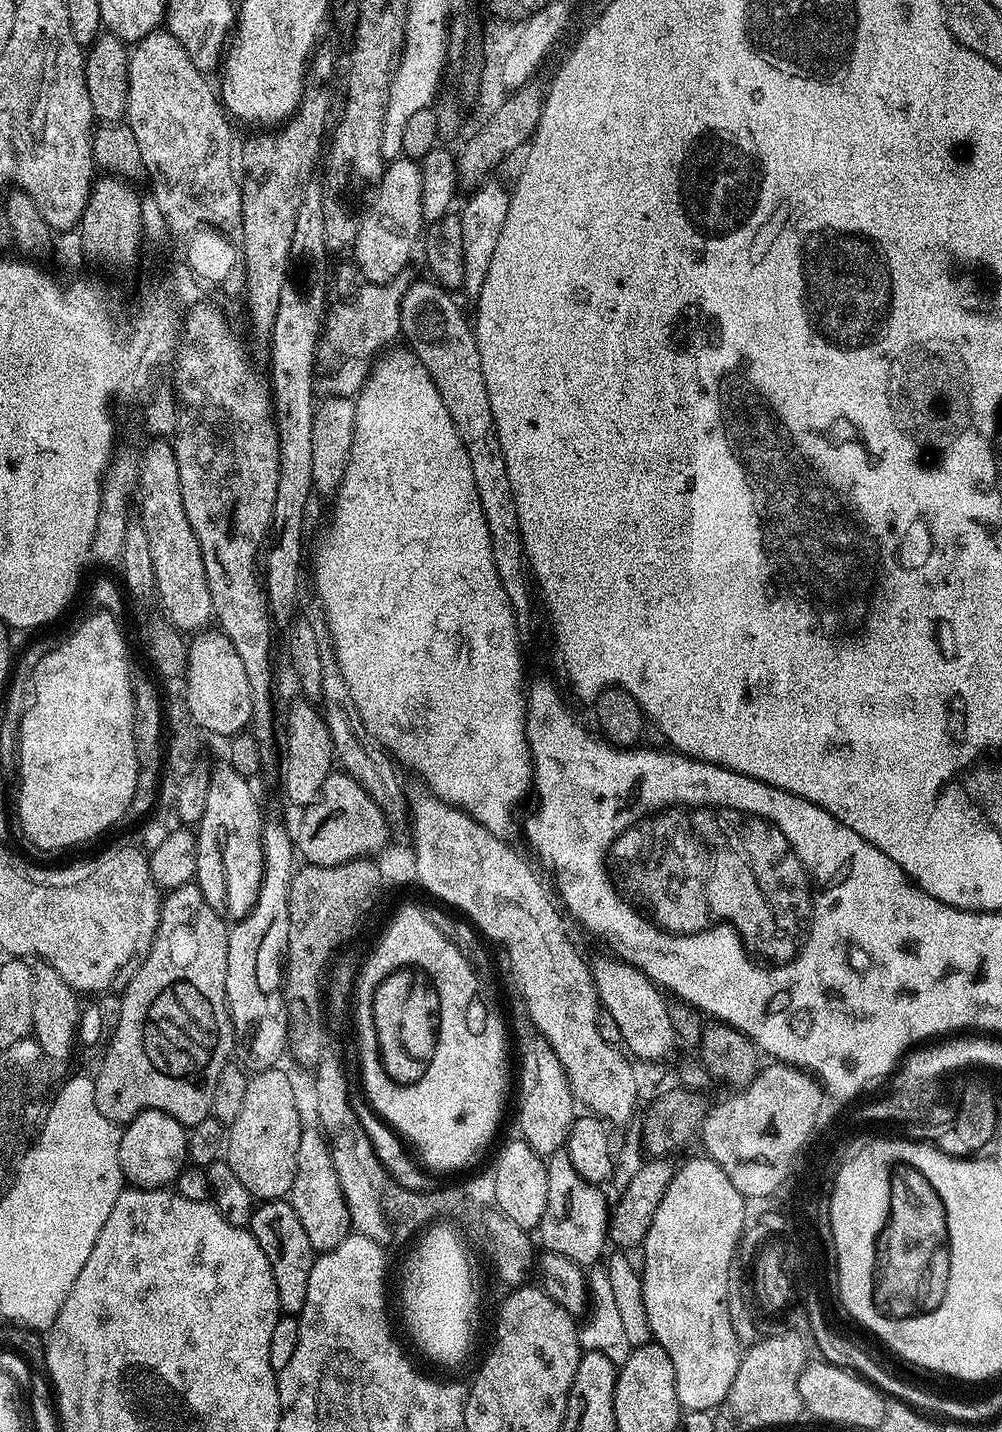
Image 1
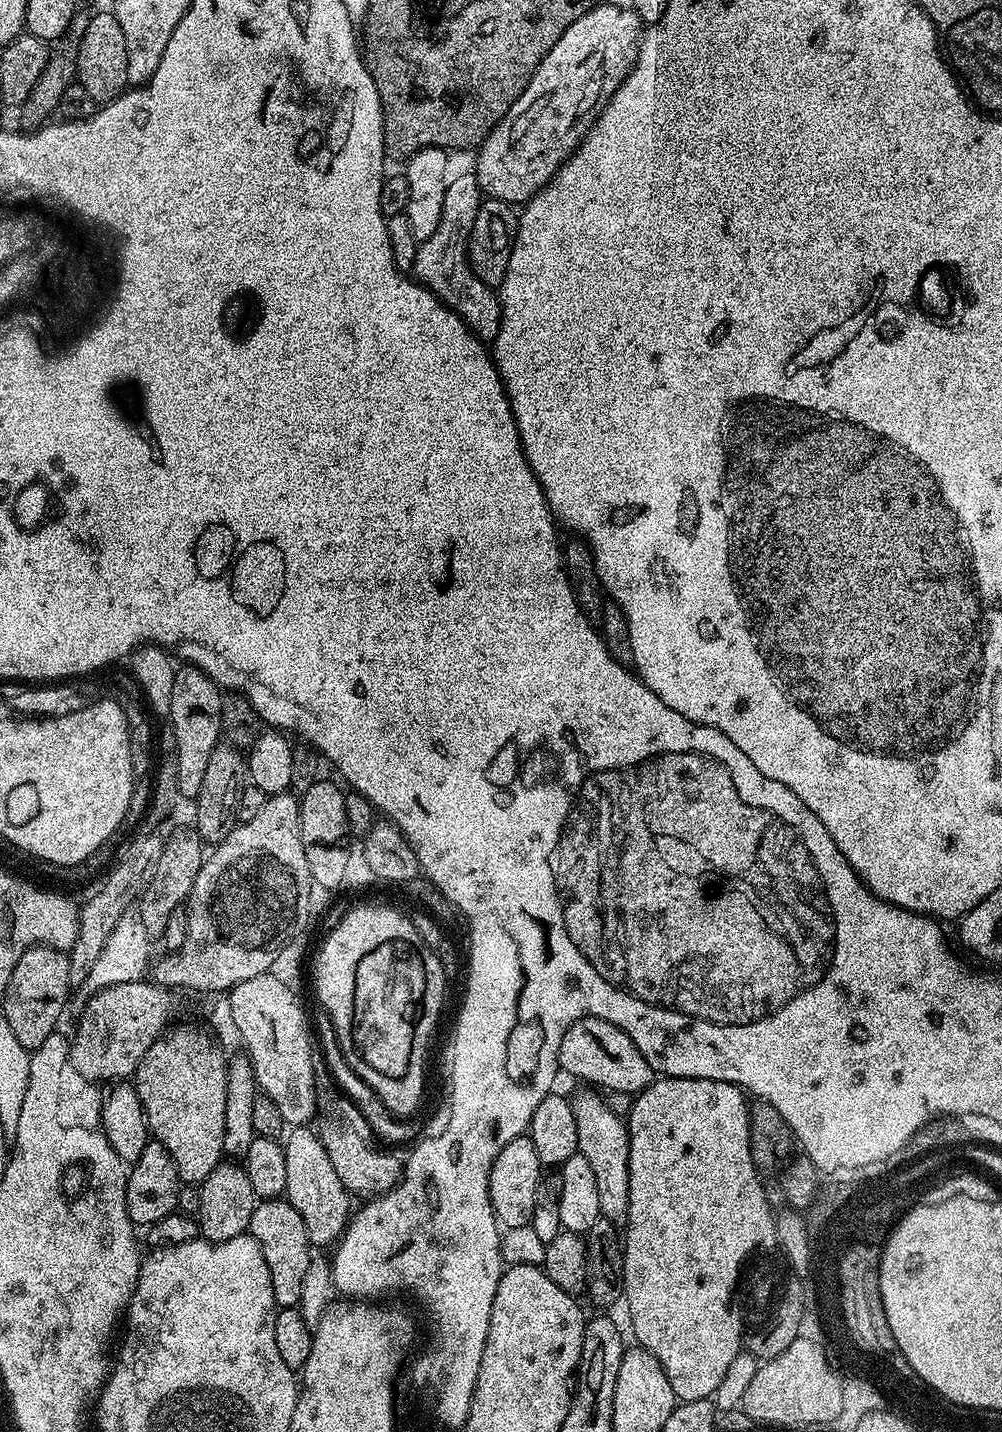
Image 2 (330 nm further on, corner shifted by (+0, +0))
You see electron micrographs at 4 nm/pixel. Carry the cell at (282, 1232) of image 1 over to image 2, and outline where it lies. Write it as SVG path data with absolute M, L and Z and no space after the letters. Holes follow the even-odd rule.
M287 1199L260 1200L248 1223L248 1232L258 1242L262 1258L266 1258L266 1266L270 1266L270 1286L274 1286L277 1309L297 1307L302 1298L306 1268L314 1253L313 1245L308 1242L302 1214L298 1214Z

